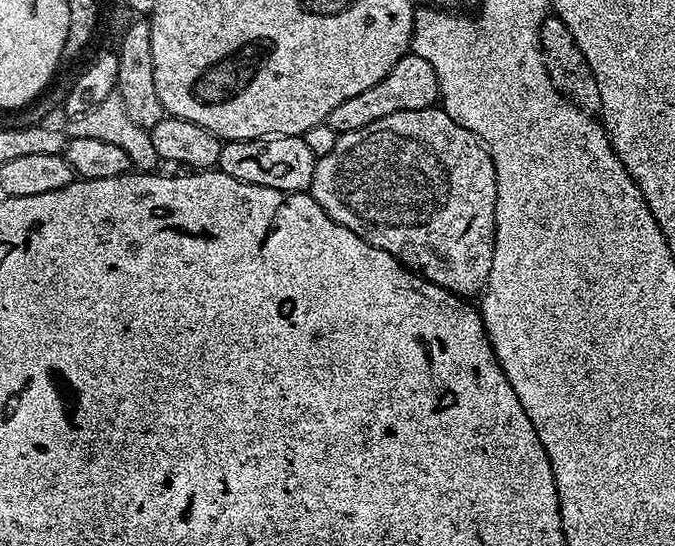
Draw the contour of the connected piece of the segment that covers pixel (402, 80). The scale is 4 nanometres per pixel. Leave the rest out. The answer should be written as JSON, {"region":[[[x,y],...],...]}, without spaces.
{"region":[[[409,52],[394,64],[390,74],[381,82],[355,95],[354,98],[347,99],[341,106],[336,106],[328,115],[326,123],[339,135],[350,133],[388,114],[433,107],[439,99],[439,94],[438,80],[430,62],[423,61],[422,58]]]}

